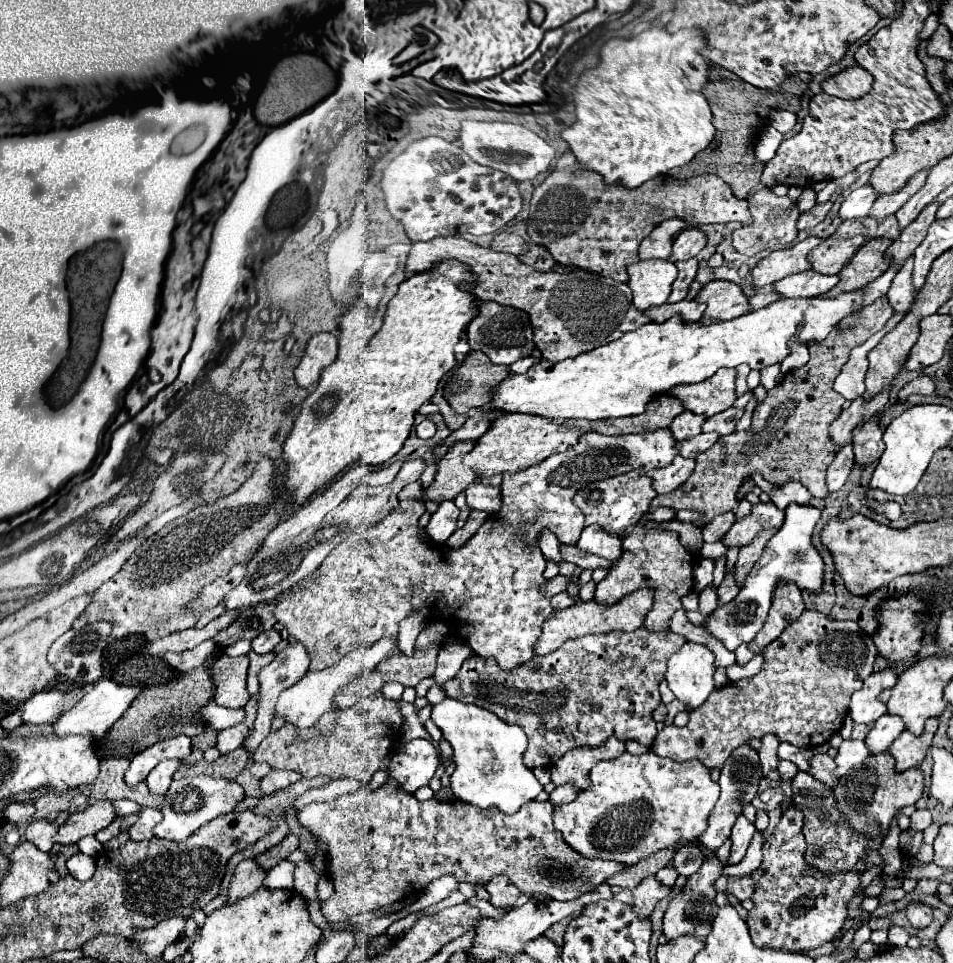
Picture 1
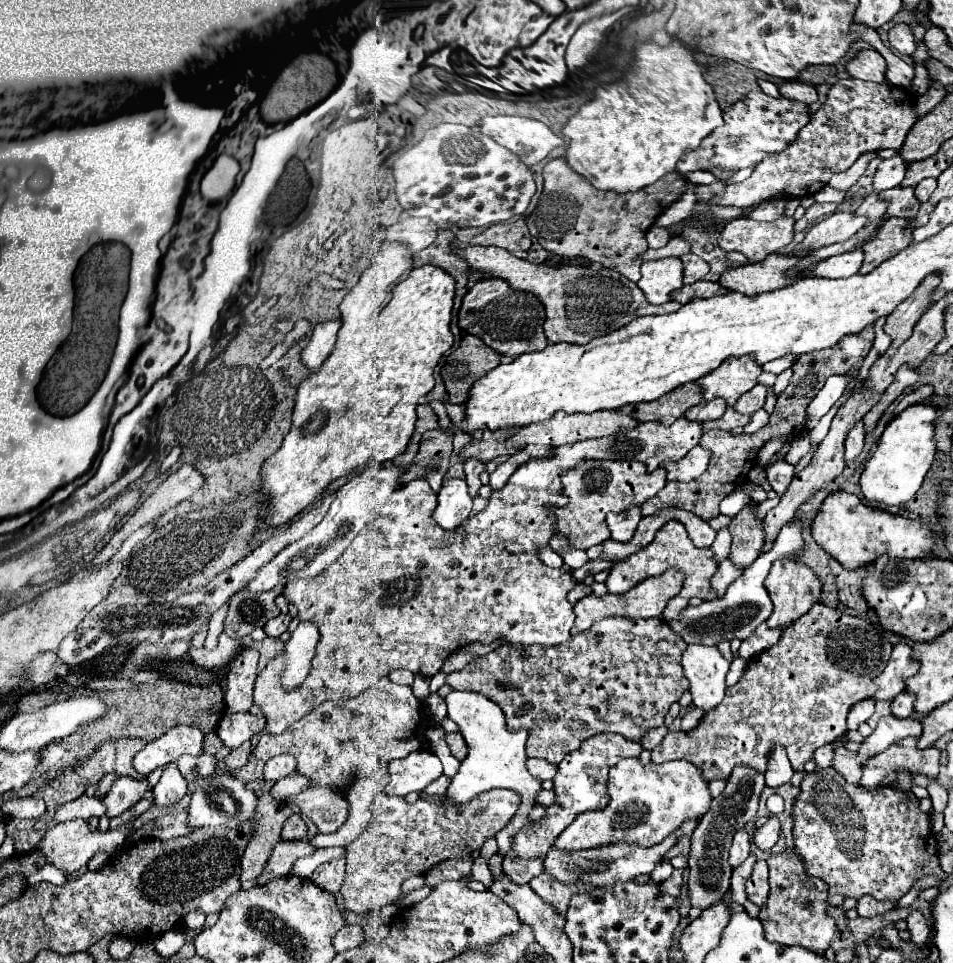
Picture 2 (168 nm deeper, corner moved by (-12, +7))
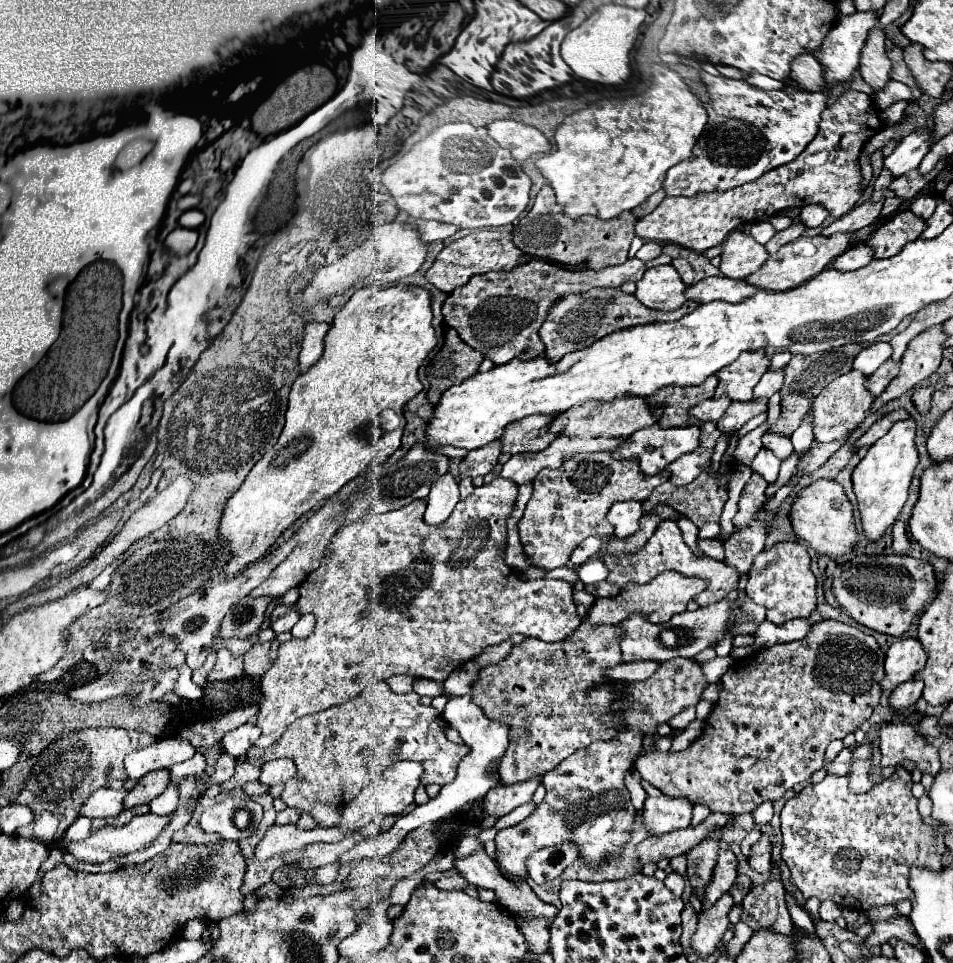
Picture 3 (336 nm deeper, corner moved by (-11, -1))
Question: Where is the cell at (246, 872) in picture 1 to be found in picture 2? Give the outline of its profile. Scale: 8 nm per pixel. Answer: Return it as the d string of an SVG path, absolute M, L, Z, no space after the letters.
M305 838L305 840L281 840L277 846L275 846L275 850L273 850L273 854L271 854L271 858L269 858L269 864L265 866L265 870L263 870L263 874L257 878L257 882L259 884L267 884L269 880L275 880L275 878L281 878L281 876L285 876L285 874L289 874L289 870L291 870L291 864L295 862L295 860L299 860L299 858L303 858L303 856L309 856L309 854L313 854L317 848Z

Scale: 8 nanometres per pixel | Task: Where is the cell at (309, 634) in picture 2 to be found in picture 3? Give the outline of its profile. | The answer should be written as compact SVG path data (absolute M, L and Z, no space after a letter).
M306 614L298 620L298 624L292 628L292 636L294 638L308 638L314 630L314 616L312 614Z

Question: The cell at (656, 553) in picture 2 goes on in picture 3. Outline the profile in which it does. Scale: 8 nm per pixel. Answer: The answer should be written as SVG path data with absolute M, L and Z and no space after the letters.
M674 520L660 522L656 532L652 534L652 538L646 542L646 546L638 554L624 556L624 558L606 556L604 564L610 570L608 580L618 584L618 588L624 588L630 582L632 584L648 584L652 578L656 578L658 574L662 574L666 570L676 570L676 572L680 572L684 576L702 578L702 580L708 582L708 588L694 598L694 602L698 606L710 606L714 602L720 602L720 600L724 600L728 596L730 590L734 590L738 586L738 572L734 568L730 568L728 564L724 564L720 560L708 558L708 556L694 556L694 552L686 546L686 542L682 538L682 532L680 532L680 528L678 528L678 524Z

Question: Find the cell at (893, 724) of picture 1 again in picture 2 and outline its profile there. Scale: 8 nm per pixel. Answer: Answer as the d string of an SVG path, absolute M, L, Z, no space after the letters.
M911 692L897 694L891 702L891 714L895 718L907 718L913 712L913 702L915 702L915 696Z

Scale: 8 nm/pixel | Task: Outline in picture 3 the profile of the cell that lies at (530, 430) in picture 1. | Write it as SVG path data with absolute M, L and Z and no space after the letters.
M616 400L616 404L580 404L580 408L572 408L568 416L558 416L550 426L540 430L540 436L554 434L566 438L626 438L638 430L650 428L656 424L656 412L644 408L644 400Z

